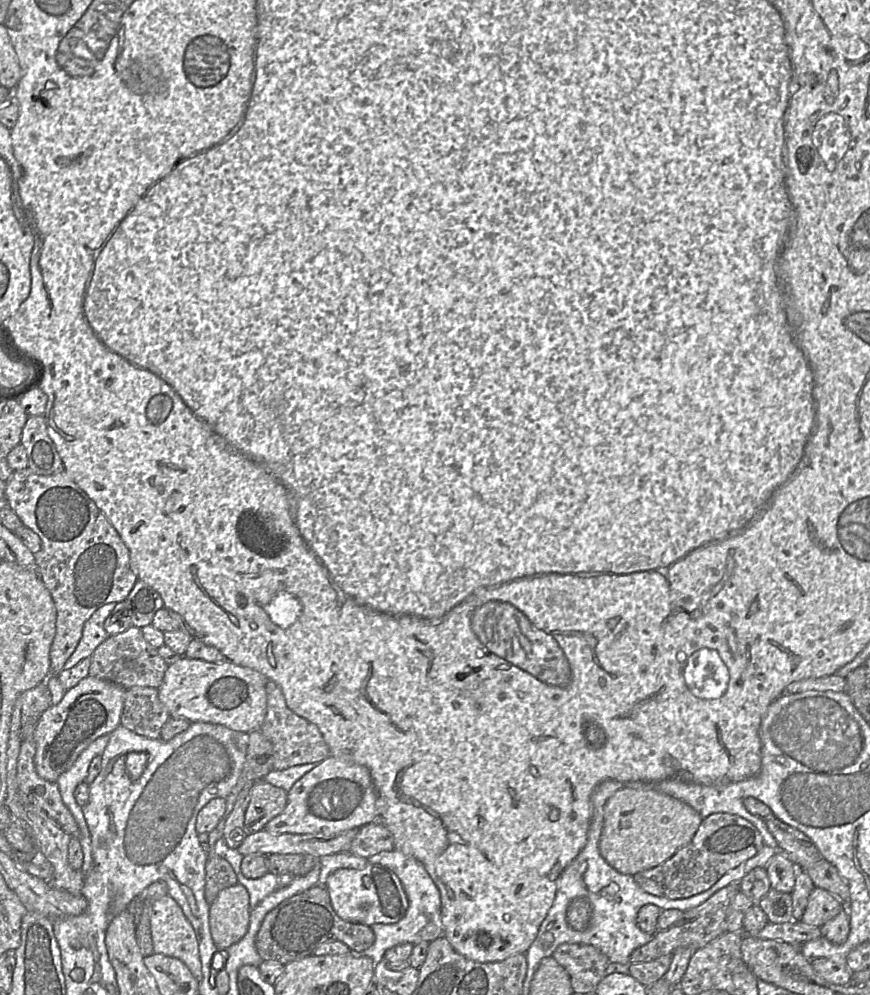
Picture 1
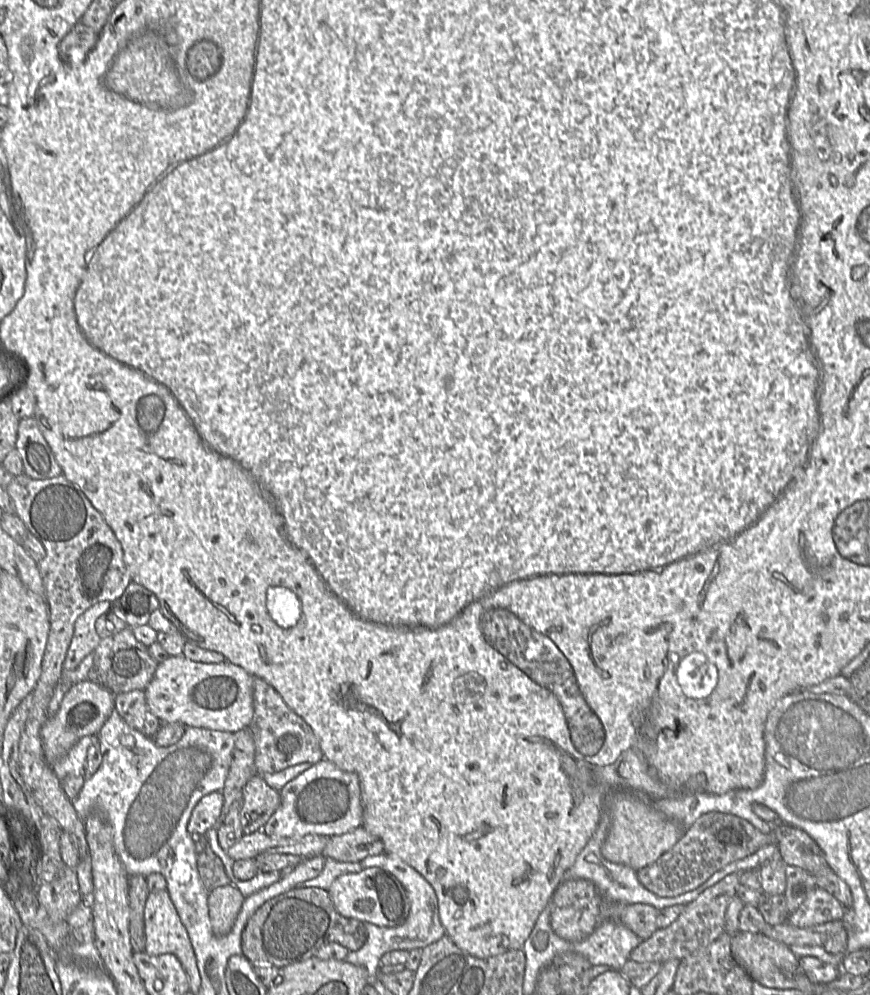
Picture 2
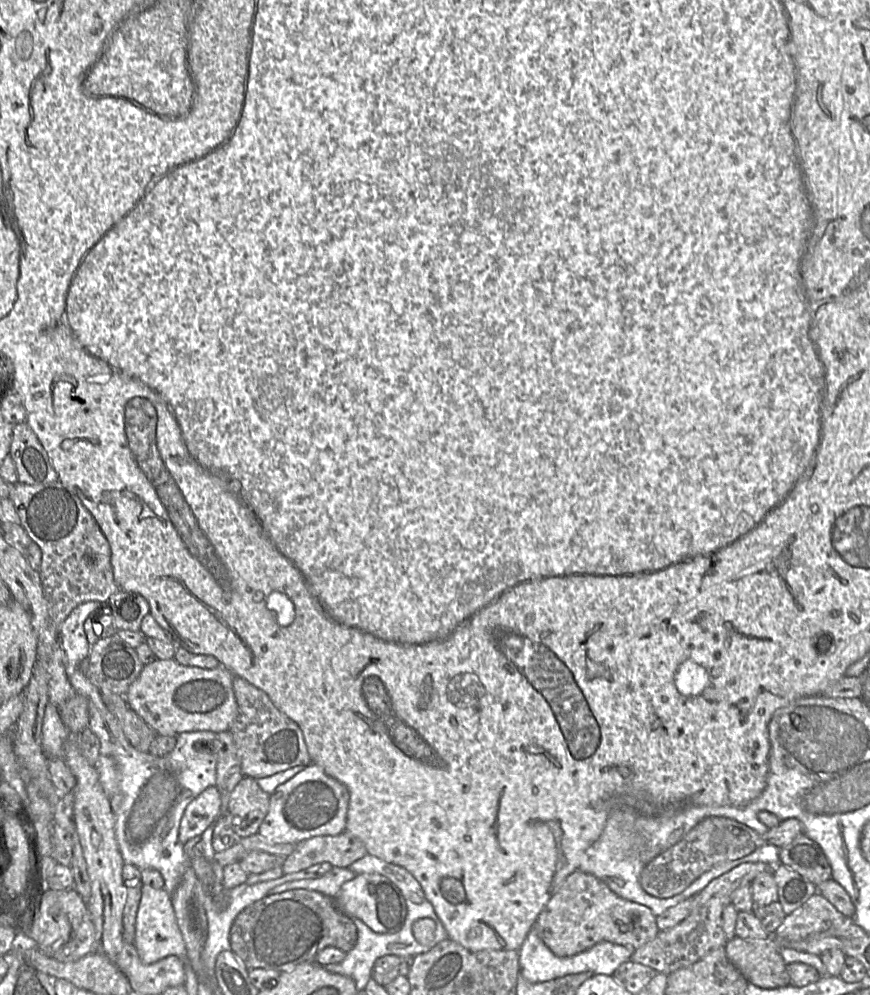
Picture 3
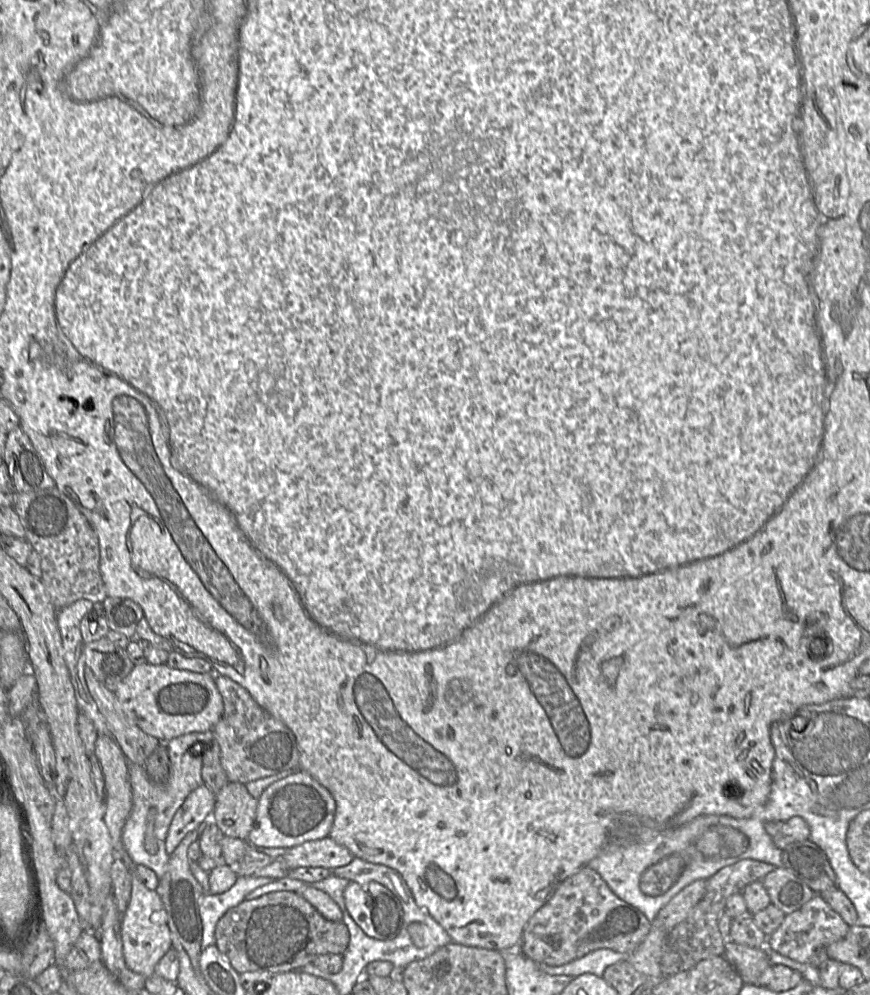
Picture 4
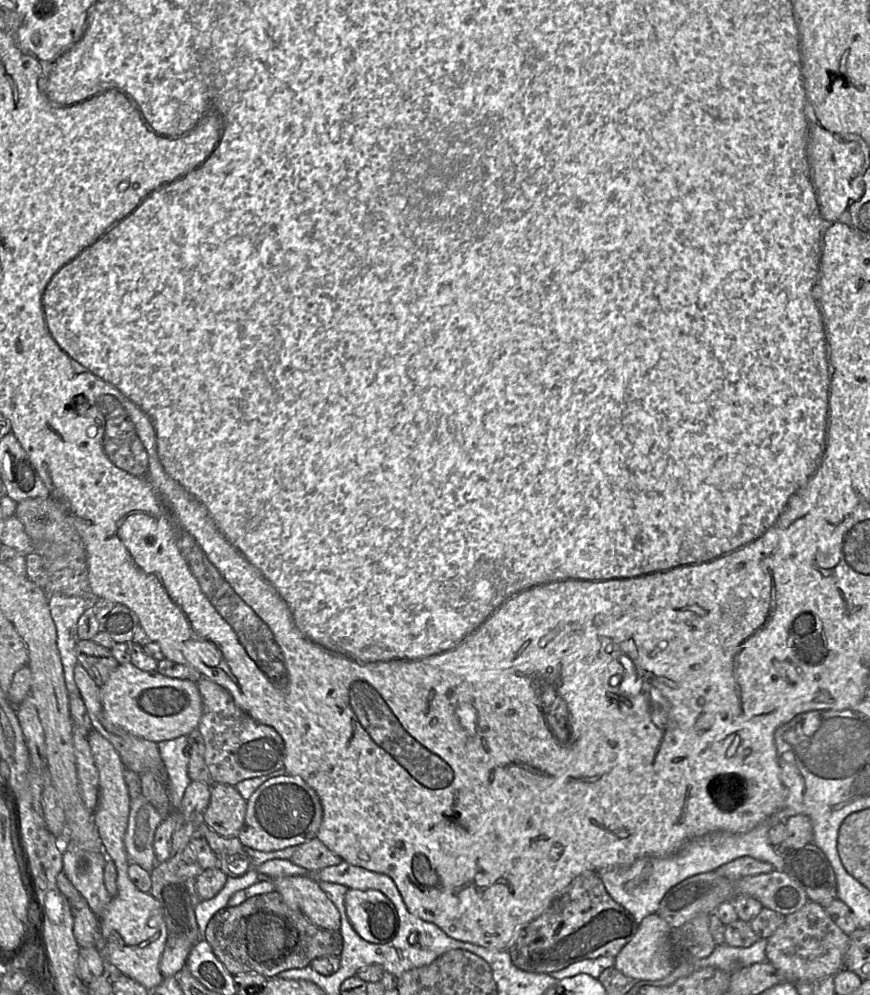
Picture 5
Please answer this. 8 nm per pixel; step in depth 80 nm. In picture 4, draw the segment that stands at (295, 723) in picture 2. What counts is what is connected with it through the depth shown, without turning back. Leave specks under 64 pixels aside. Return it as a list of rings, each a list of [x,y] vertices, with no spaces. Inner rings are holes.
[[[216,676],[216,687],[223,700],[223,714],[212,729],[220,748],[220,763],[229,782],[247,784],[298,768],[299,750],[292,731],[262,709],[249,692],[230,678]]]

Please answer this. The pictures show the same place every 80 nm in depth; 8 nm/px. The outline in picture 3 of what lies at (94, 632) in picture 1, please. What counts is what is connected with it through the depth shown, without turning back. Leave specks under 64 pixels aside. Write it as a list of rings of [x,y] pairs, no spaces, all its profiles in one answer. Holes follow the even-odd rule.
[[[96,601],[78,605],[59,628],[59,643],[64,650],[64,666],[68,677],[81,670],[82,662],[89,655],[91,645],[84,631],[84,622],[101,606],[102,604]]]

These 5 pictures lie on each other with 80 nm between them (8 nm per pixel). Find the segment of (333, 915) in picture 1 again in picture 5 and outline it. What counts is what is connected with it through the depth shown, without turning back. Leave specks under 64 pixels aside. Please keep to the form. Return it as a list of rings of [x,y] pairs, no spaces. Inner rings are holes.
[[[274,890],[218,910],[207,923],[203,939],[231,974],[257,973],[268,979],[285,970],[306,967],[316,958],[339,957],[343,948],[340,930],[315,925]]]

